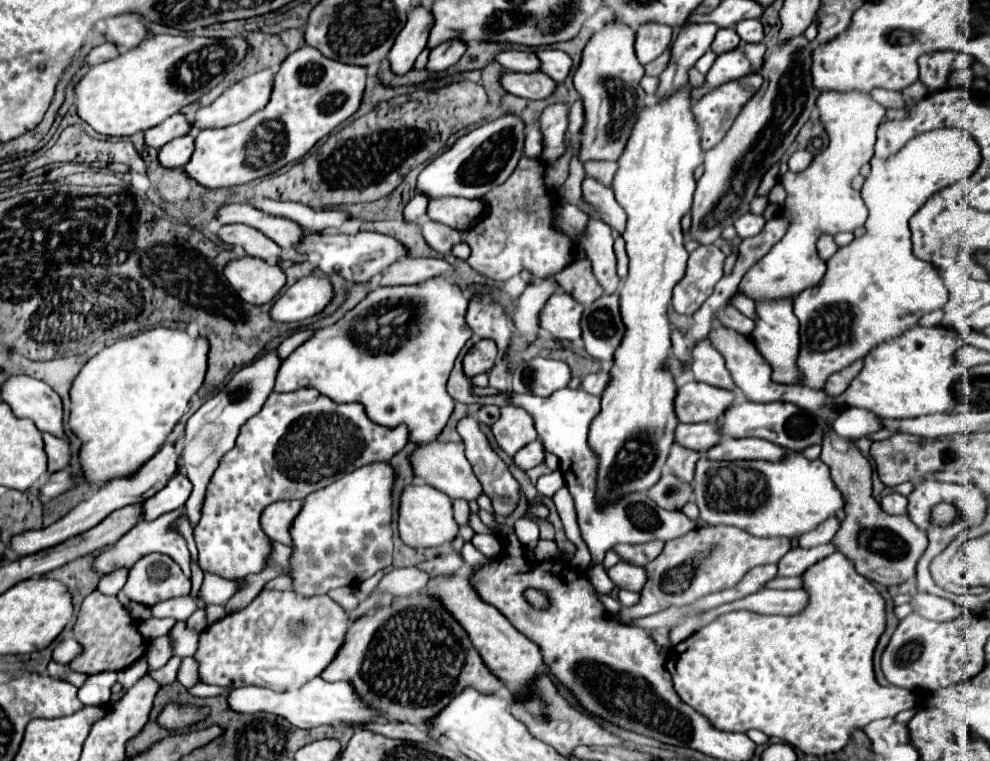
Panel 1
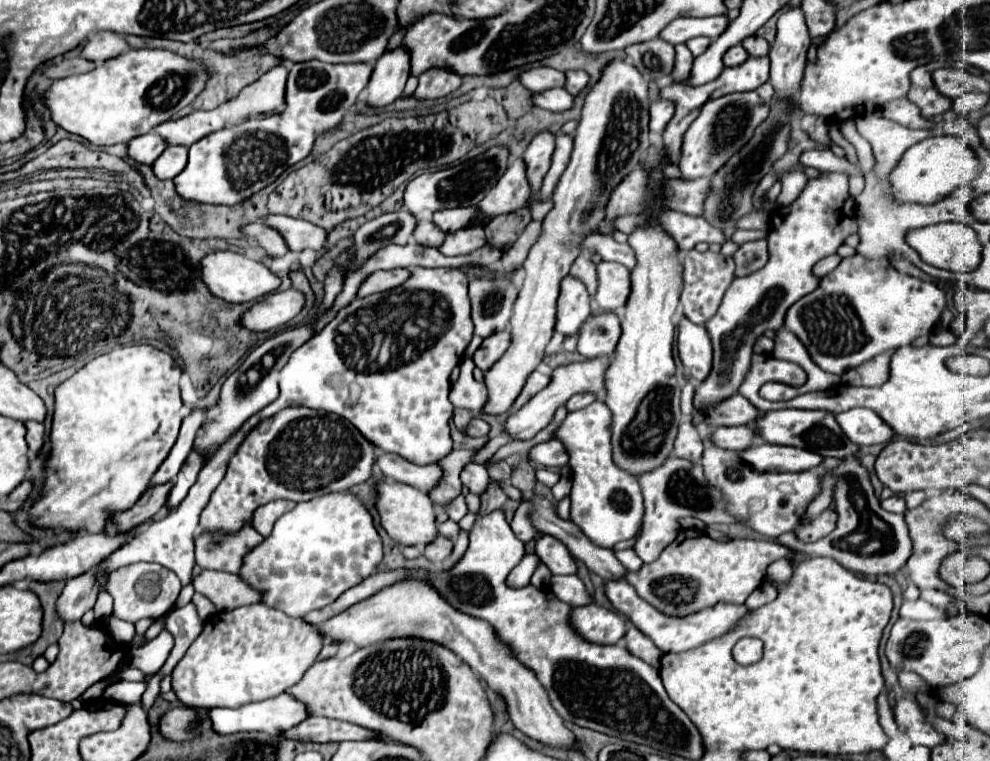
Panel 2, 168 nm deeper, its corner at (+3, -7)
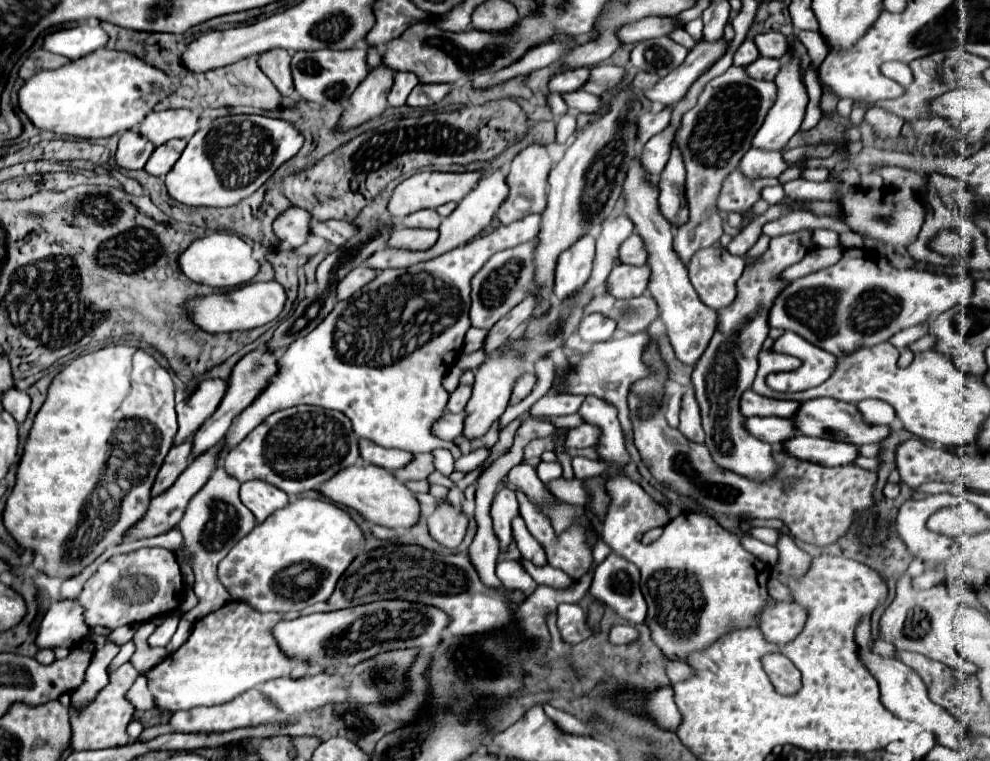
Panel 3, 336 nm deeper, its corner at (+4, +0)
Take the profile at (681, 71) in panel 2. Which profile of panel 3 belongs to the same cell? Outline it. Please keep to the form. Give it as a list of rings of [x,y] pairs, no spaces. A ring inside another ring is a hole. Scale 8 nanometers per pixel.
[[[675,28],[675,30],[673,30],[673,32],[669,32],[667,36],[669,36],[671,40],[675,40],[677,44],[685,46],[687,50],[691,50],[691,48],[695,46],[695,40],[693,40],[693,38],[691,38],[691,36],[689,36],[689,34],[683,30],[683,28]]]

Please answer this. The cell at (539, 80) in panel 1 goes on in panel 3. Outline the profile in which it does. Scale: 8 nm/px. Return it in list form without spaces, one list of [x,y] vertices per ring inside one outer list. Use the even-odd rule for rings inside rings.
[[[577,90],[577,92],[569,92],[569,94],[563,94],[567,106],[571,110],[577,110],[577,112],[585,112],[585,114],[597,114],[603,110],[603,102],[599,96],[595,94],[589,94],[585,90]]]

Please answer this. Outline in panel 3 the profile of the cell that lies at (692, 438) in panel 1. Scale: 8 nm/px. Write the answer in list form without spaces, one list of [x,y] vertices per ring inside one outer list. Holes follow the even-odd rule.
[[[777,416],[747,418],[745,426],[755,438],[765,440],[769,444],[783,444],[795,436],[793,418],[777,418]]]

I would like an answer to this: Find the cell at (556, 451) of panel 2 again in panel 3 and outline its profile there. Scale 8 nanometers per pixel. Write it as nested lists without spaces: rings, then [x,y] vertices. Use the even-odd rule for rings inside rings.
[[[581,424],[577,428],[571,428],[565,440],[567,448],[587,448],[587,446],[595,446],[599,442],[601,432],[597,430],[597,426],[591,424]]]

